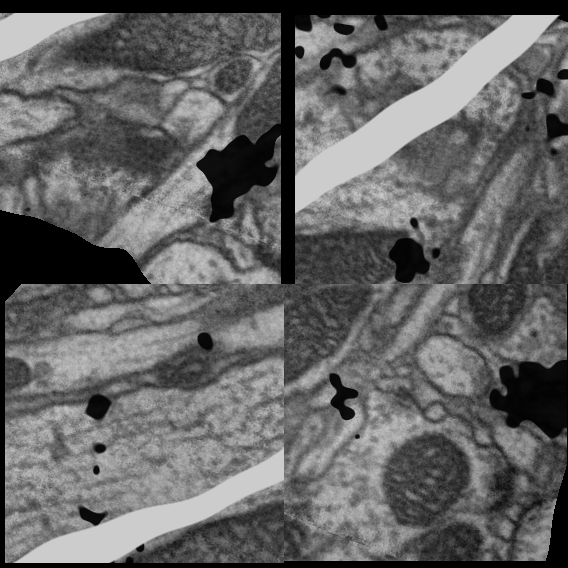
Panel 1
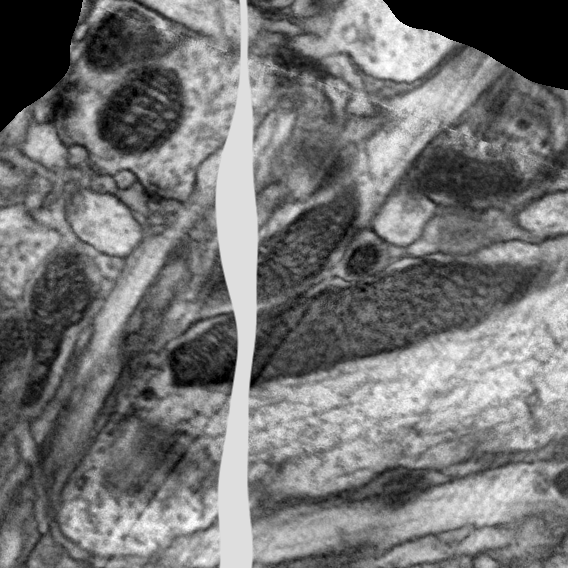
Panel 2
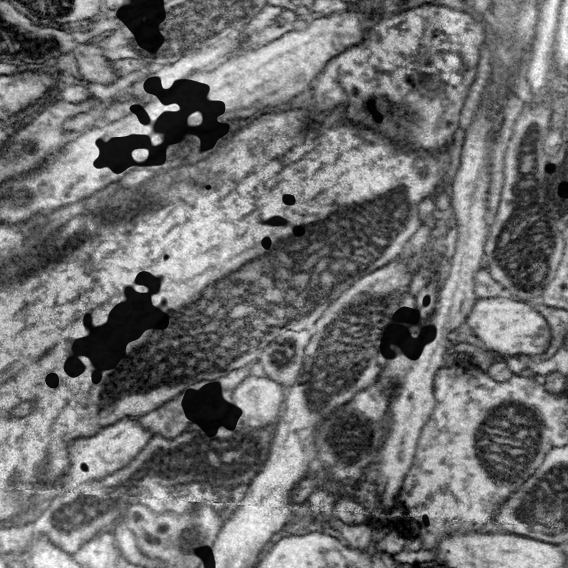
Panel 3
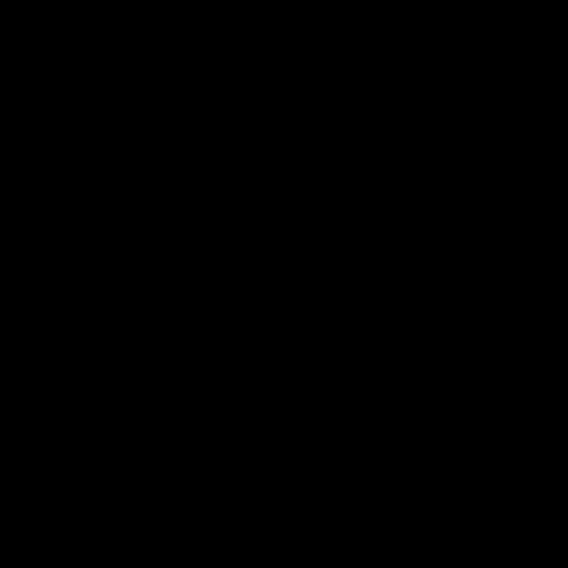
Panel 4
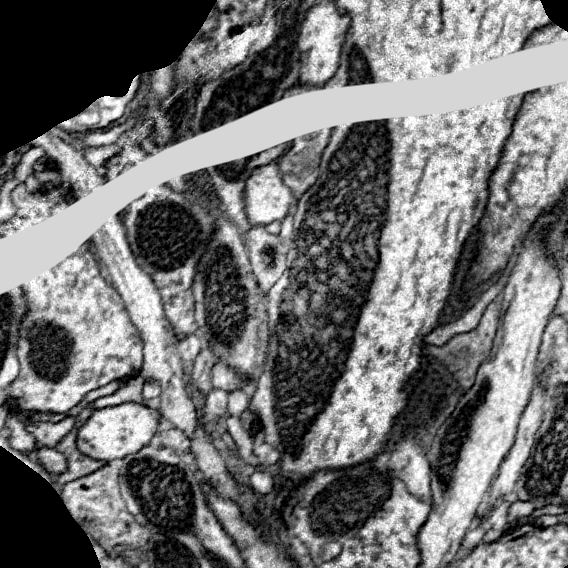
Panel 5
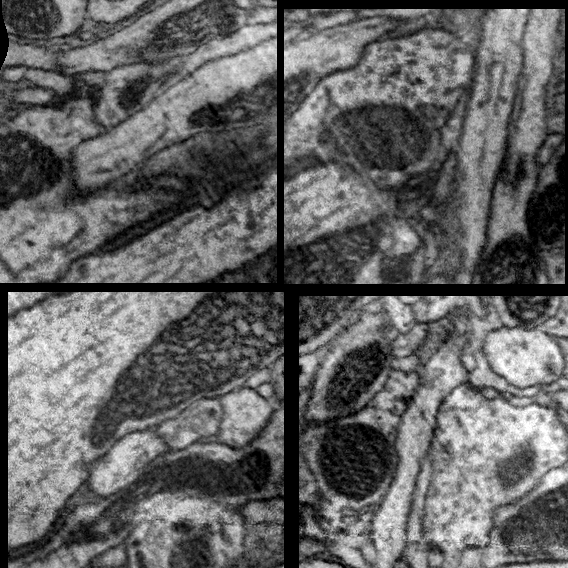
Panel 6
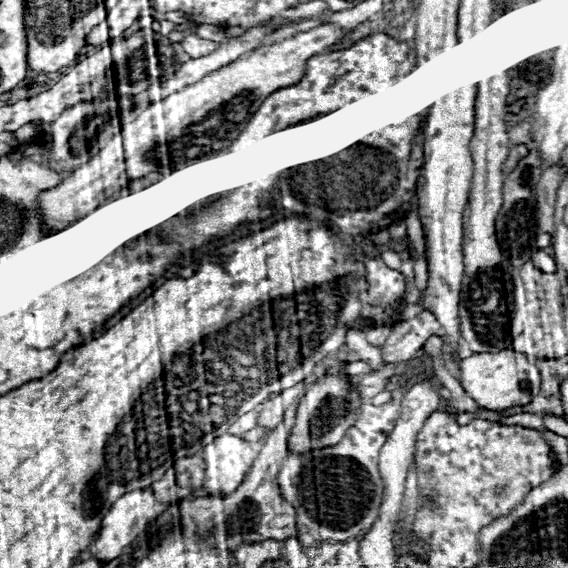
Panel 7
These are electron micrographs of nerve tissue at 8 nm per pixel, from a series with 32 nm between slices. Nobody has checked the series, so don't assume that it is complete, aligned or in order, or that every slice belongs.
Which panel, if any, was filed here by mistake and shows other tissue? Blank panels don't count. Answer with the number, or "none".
none

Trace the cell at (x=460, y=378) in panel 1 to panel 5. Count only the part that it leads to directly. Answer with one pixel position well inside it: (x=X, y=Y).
(x=112, y=432)

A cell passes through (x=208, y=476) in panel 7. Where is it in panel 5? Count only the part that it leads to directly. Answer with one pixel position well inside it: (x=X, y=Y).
(x=269, y=198)

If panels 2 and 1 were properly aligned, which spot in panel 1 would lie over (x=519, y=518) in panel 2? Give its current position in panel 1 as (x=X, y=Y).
(x=63, y=338)

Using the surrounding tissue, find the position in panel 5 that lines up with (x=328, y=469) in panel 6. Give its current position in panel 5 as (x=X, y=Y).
(x=181, y=210)

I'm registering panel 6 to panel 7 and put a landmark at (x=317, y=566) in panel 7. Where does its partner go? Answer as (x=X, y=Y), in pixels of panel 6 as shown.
(x=327, y=534)

